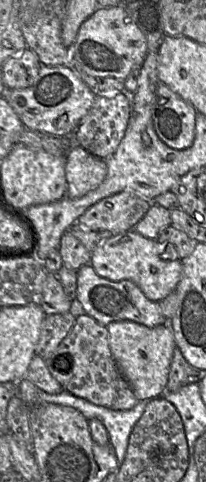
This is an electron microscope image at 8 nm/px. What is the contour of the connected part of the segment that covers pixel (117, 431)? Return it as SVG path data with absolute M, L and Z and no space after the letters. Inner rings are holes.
M66 390L58 394L38 391L38 404L54 403L72 407L80 411L87 420L99 419L108 431L109 443L116 454L119 466L124 461L132 429L143 415L148 401L141 400L129 410L112 410L76 397Z

